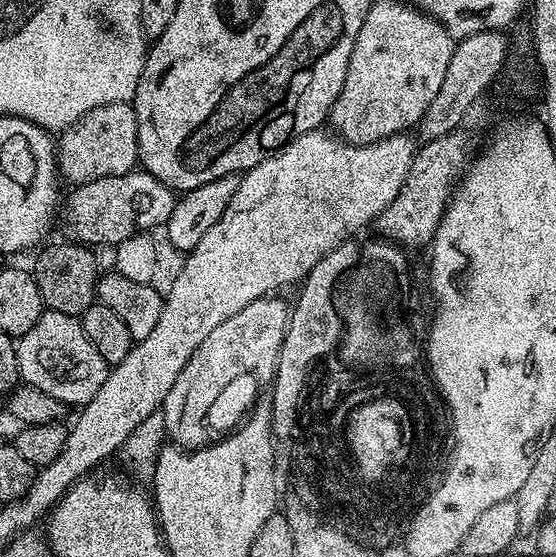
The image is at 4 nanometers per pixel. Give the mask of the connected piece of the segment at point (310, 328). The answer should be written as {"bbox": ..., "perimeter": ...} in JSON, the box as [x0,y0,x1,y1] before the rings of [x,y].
{"bbox":[271,241,353,430],"perimeter":[[[345,241],[340,242],[327,256],[311,268],[311,272],[300,283],[301,295],[297,303],[292,303],[289,316],[289,328],[285,332],[285,339],[279,352],[277,373],[271,379],[271,393],[273,396],[273,430],[289,430],[289,422],[293,422],[293,402],[297,402],[297,390],[301,390],[301,378],[305,378],[305,366],[317,358],[317,354],[325,354],[331,350],[333,338],[337,338],[337,314],[333,314],[333,306],[329,306],[329,282],[341,274],[341,266],[349,266],[353,262],[353,246]]]}

